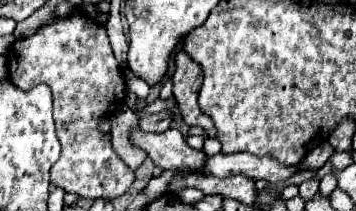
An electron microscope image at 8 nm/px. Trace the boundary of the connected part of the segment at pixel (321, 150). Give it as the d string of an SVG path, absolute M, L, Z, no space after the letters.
M325 141L323 145L317 145L317 147L305 157L301 169L319 169L319 167L323 167L323 165L331 159L333 153L335 153L335 149Z

